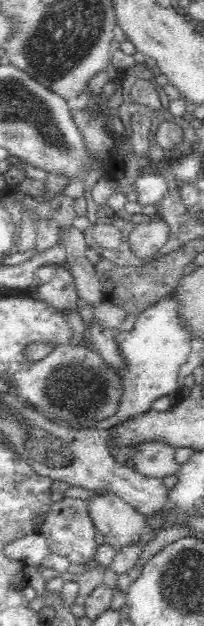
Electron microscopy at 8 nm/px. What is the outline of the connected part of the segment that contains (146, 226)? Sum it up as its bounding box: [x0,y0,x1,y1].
[127,220,169,260]

